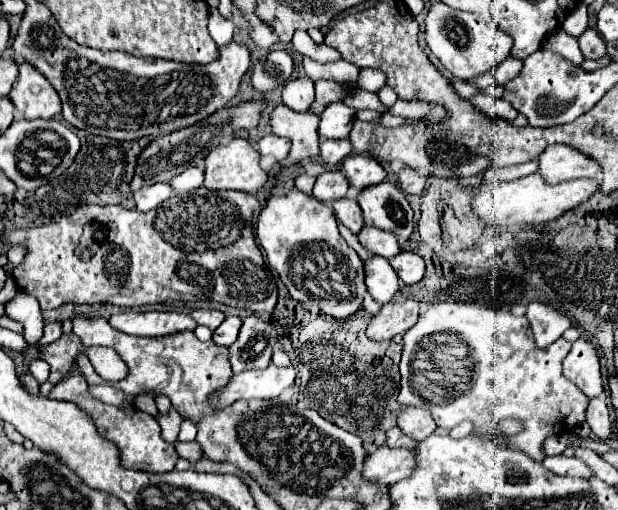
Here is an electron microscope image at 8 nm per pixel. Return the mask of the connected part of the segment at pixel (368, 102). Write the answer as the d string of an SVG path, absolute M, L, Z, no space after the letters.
M356 87L356 95L350 95L348 99L344 99L344 103L348 103L354 109L372 109L378 113L386 113L386 109L388 109L386 105L380 103L376 93L368 93L368 91L358 89L358 87Z

